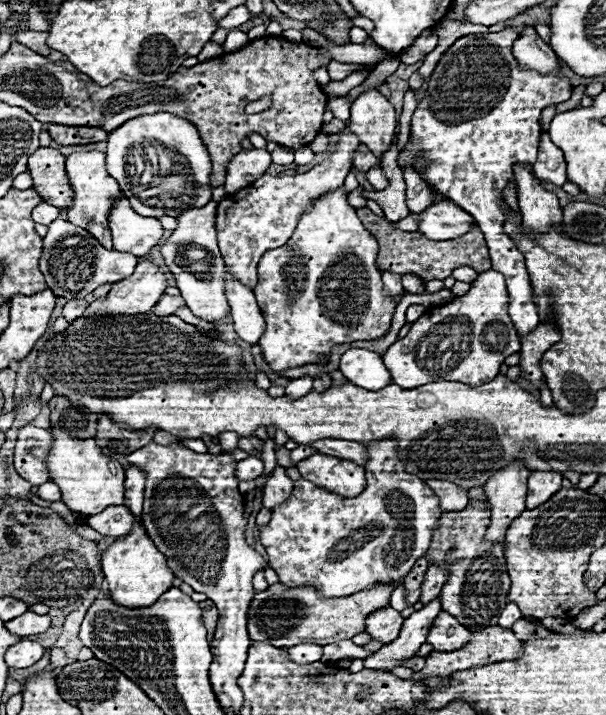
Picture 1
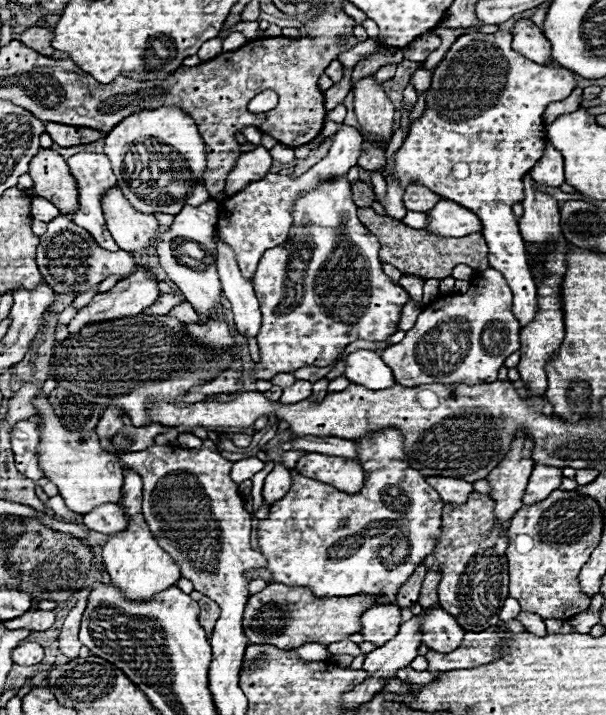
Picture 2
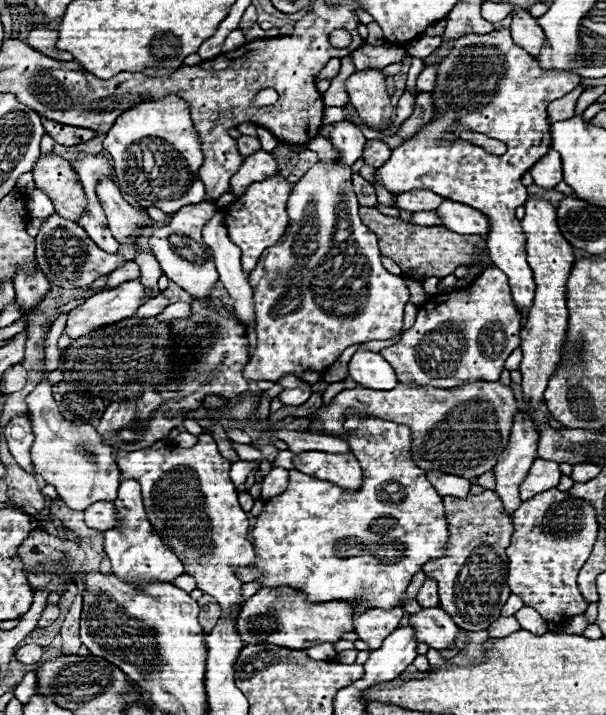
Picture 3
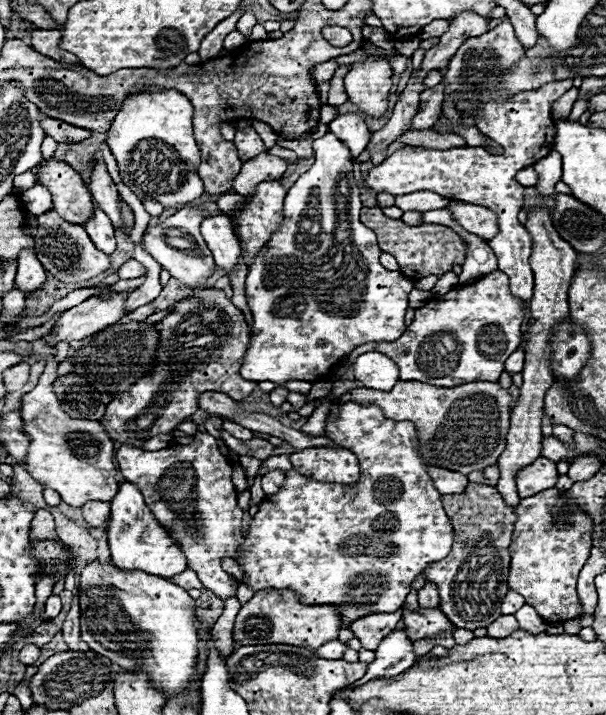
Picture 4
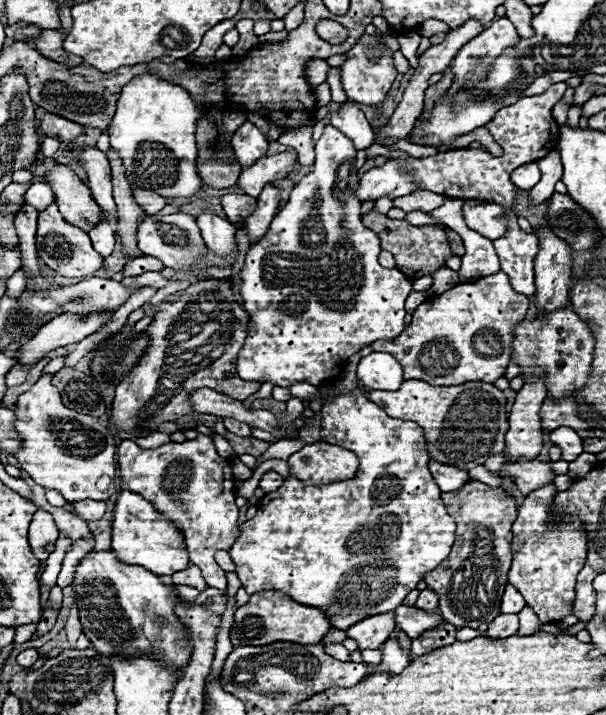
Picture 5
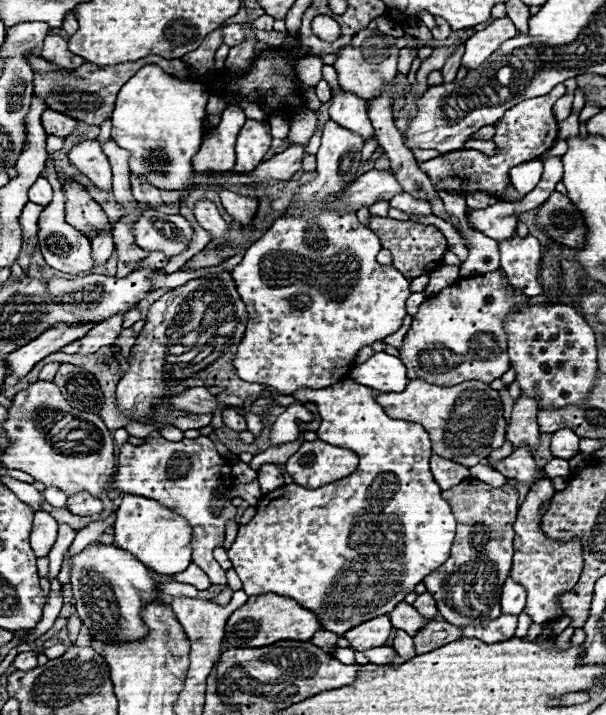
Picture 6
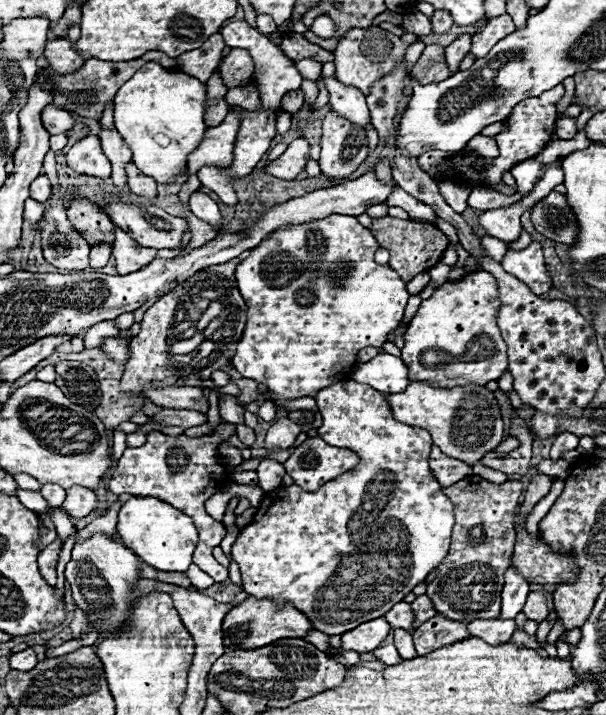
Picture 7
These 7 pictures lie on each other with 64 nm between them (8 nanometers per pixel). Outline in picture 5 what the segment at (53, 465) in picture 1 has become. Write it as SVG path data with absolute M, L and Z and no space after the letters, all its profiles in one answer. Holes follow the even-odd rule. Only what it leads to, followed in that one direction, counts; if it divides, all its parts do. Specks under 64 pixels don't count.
M44 374L28 392L18 396L16 402L16 432L22 436L24 440L24 448L20 450L20 454L16 454L14 458L18 460L18 466L22 470L26 470L30 474L30 478L48 488L48 490L58 490L66 502L80 502L80 500L108 500L116 488L108 488L108 490L100 490L98 482L102 476L108 476L110 480L116 478L116 462L114 462L114 452L116 452L116 438L112 436L112 432L106 428L106 424L102 424L98 418L92 416L82 416L76 414L74 410L68 410L62 400L60 400L60 392L50 384L52 382L52 374ZM68 424L74 426L74 448L68 446L70 438L70 428Z

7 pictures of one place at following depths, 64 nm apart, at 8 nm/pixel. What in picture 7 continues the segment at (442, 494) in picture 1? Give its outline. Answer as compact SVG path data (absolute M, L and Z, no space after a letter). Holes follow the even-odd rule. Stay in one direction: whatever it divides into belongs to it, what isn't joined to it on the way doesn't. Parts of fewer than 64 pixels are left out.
M432 446L432 452L430 452L430 468L442 488L448 488L448 486L460 482L464 476L472 474L472 468L468 464L456 460L456 458L444 456L436 446Z

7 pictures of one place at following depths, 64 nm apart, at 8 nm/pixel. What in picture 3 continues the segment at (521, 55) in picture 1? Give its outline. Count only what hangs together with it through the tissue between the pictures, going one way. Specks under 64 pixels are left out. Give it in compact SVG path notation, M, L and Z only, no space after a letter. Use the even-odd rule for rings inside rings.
M516 10L512 14L510 30L512 30L514 44L524 48L532 58L540 54L544 44L548 44L542 28L536 24L536 20L530 16L528 10Z

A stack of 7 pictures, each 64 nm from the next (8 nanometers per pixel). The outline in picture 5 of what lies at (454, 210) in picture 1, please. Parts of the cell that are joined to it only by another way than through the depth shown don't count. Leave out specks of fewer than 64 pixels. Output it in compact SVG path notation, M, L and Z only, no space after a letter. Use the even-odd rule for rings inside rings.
M480 204L480 206L462 206L462 216L468 228L480 232L482 236L488 236L490 240L496 240L504 236L506 220L504 212L496 204Z

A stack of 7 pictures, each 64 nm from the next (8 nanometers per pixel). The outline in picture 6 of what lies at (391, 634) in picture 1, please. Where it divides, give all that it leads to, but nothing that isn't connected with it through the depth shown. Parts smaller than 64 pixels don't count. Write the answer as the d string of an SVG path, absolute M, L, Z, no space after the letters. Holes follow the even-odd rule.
M376 616L372 620L366 620L364 624L358 624L352 630L344 632L344 638L350 642L350 646L356 652L366 652L370 648L384 646L390 632L392 632L390 616Z

